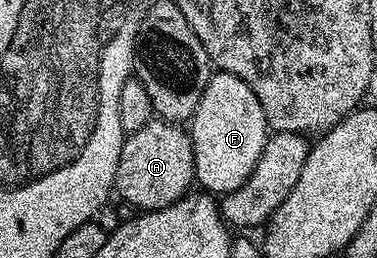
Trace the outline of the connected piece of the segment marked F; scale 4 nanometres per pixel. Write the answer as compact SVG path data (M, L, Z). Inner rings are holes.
M220 70L210 75L187 131L193 143L193 175L209 194L239 190L251 178L251 170L255 170L259 154L263 154L265 139L271 134L263 106L259 106L259 98L255 98L251 86L235 78L235 74Z

